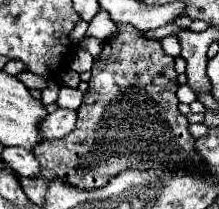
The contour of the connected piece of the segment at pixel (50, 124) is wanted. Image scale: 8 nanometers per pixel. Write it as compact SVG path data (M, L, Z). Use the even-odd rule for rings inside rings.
M56 109L54 113L46 115L40 123L42 139L62 139L66 137L76 123L76 111L72 109Z

